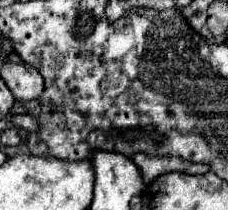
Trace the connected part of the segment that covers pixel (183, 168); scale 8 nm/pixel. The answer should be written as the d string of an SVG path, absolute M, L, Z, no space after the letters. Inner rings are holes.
M137 153L133 155L135 163L139 167L143 167L143 179L145 183L155 181L155 177L167 173L167 171L179 171L179 173L189 173L189 175L199 175L199 173L207 173L209 165L195 165L191 161L179 159L179 157L149 157L145 153Z

